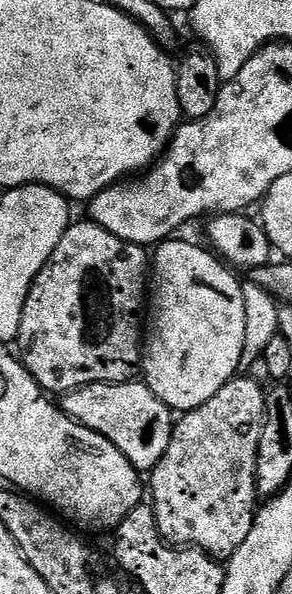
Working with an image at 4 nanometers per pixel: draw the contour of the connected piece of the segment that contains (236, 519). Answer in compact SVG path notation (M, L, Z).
M237 376L231 378L214 396L210 396L206 404L175 419L172 443L166 448L160 463L150 472L150 505L161 538L201 550L209 558L227 560L240 547L242 540L250 536L250 528L256 523L258 513L256 464L266 413L265 397L265 387L260 387L252 378Z

